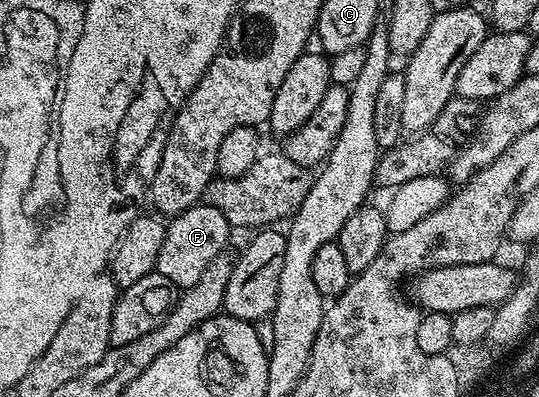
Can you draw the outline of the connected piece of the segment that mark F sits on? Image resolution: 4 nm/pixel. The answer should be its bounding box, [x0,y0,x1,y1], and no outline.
[154,204,233,291]

